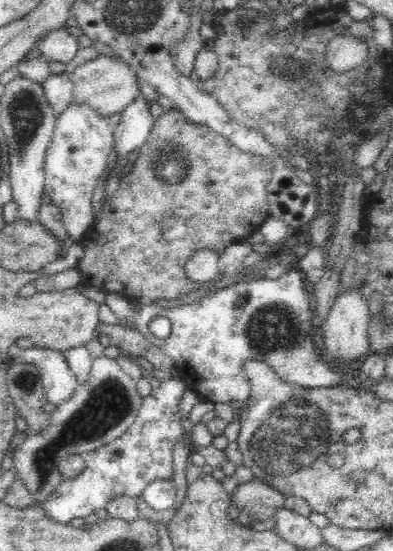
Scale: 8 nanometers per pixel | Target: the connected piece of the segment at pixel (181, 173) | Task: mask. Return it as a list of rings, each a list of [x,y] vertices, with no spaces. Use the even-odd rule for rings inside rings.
[[[175,106],[156,118],[153,124],[153,129],[151,129],[148,135],[147,142],[138,150],[139,157],[137,157],[133,167],[130,168],[129,175],[122,179],[121,185],[119,185],[119,190],[114,193],[113,198],[109,202],[104,202],[101,210],[95,213],[93,224],[79,239],[84,254],[78,261],[77,268],[81,272],[83,286],[94,287],[105,293],[115,293],[116,295],[121,295],[123,298],[127,298],[129,301],[141,300],[142,303],[150,304],[152,301],[179,299],[180,297],[187,295],[188,292],[203,288],[203,285],[195,285],[191,282],[188,279],[187,274],[184,272],[184,265],[193,253],[201,251],[201,249],[212,249],[213,251],[222,253],[227,245],[237,243],[237,241],[240,240],[245,240],[245,237],[251,235],[251,233],[259,231],[259,229],[261,229],[261,223],[270,217],[270,208],[266,197],[266,187],[274,174],[273,165],[268,158],[240,151],[222,135],[209,129],[206,125],[196,124],[185,119],[182,111],[178,110]],[[173,219],[183,219],[189,227],[189,232],[187,236],[173,239],[171,243],[167,243],[167,240],[161,233],[165,233],[165,231],[169,229],[169,221],[173,221]]]

